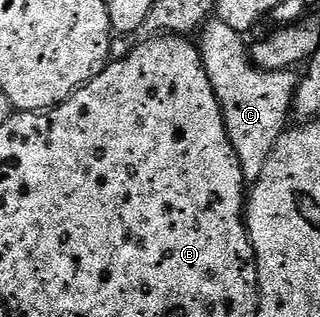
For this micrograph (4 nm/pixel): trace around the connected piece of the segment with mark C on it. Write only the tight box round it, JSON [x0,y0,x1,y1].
[198,18,299,182]

